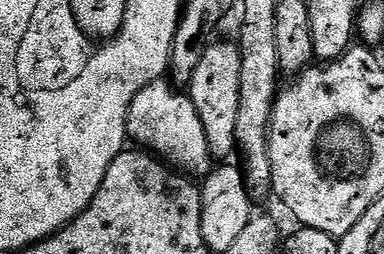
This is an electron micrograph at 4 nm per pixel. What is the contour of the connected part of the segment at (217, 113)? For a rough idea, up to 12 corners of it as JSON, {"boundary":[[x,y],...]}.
{"boundary":[[208,43],[189,95],[212,161],[237,152],[238,43]]}

